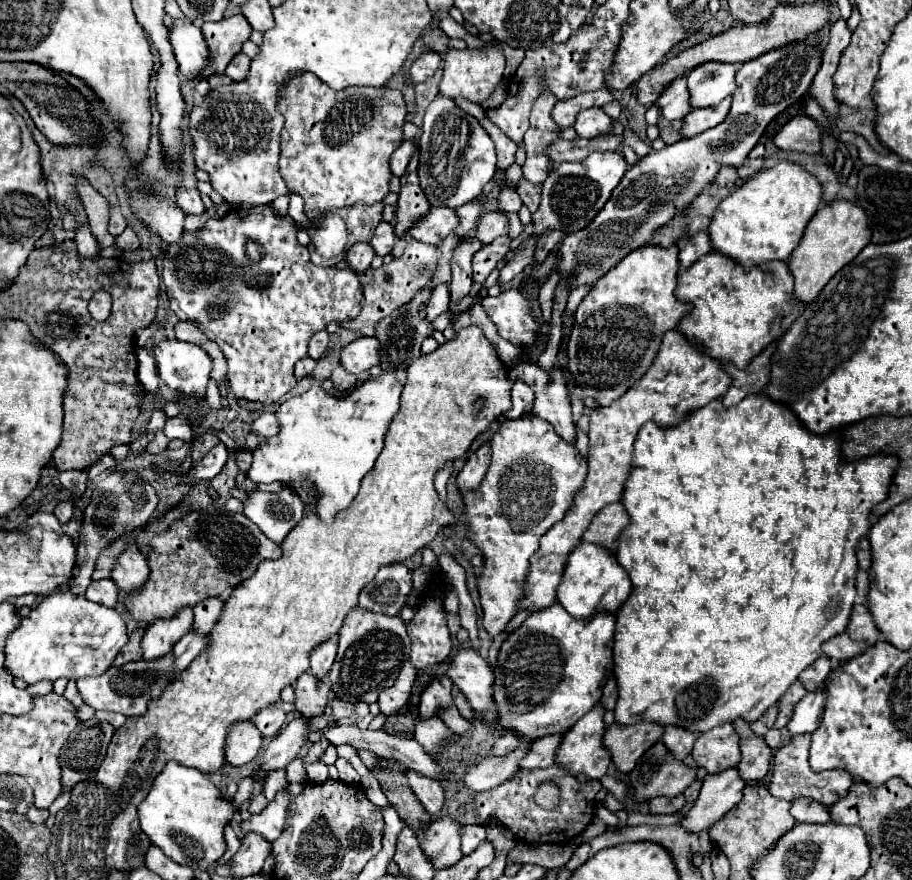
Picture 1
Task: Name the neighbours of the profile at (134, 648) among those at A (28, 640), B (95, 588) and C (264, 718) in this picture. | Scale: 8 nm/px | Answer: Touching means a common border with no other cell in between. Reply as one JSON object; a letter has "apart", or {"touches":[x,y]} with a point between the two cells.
{"A":{"touches":[121,649]},"B":"apart","C":"apart"}

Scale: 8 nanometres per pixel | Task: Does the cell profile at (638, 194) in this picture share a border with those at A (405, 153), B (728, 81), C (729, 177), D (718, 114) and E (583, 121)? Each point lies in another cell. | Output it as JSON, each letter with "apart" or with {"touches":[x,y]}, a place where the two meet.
{"A":"apart","B":{"touches":[735,81]},"C":{"touches":[723,165]},"D":{"touches":[715,125]},"E":"apart"}

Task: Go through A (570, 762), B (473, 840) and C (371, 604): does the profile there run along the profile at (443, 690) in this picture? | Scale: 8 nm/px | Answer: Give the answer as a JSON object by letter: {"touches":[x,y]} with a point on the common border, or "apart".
{"A":"apart","B":"apart","C":"apart"}

